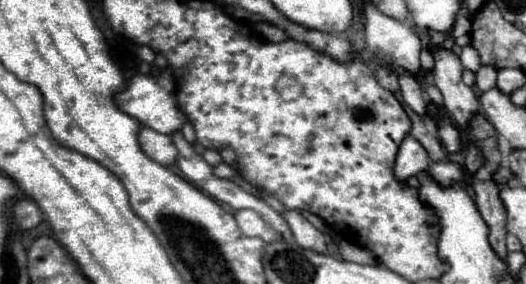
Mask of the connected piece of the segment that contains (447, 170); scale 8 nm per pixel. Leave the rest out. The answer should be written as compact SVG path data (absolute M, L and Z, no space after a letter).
M435 162L427 170L429 170L431 176L435 176L437 182L441 182L445 186L451 184L451 182L463 182L465 180L461 168L457 164L453 164L453 162Z

